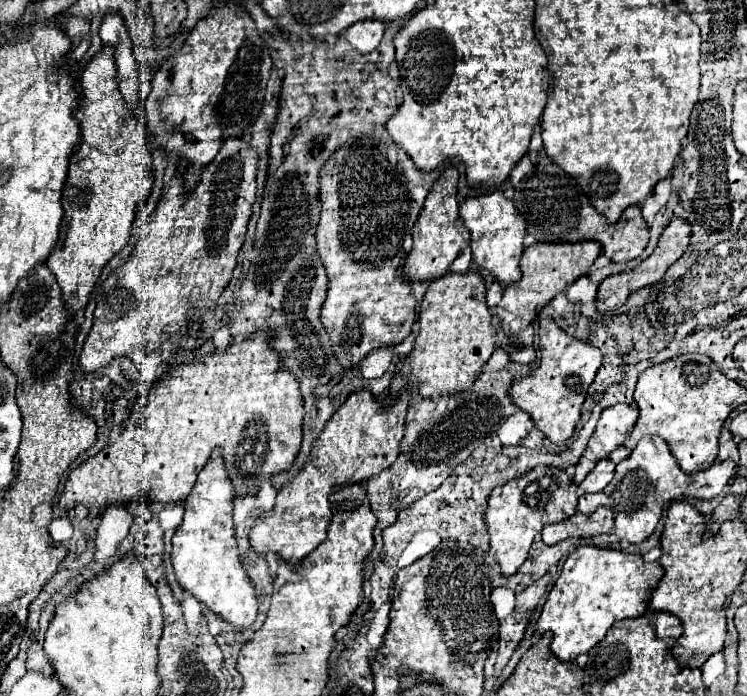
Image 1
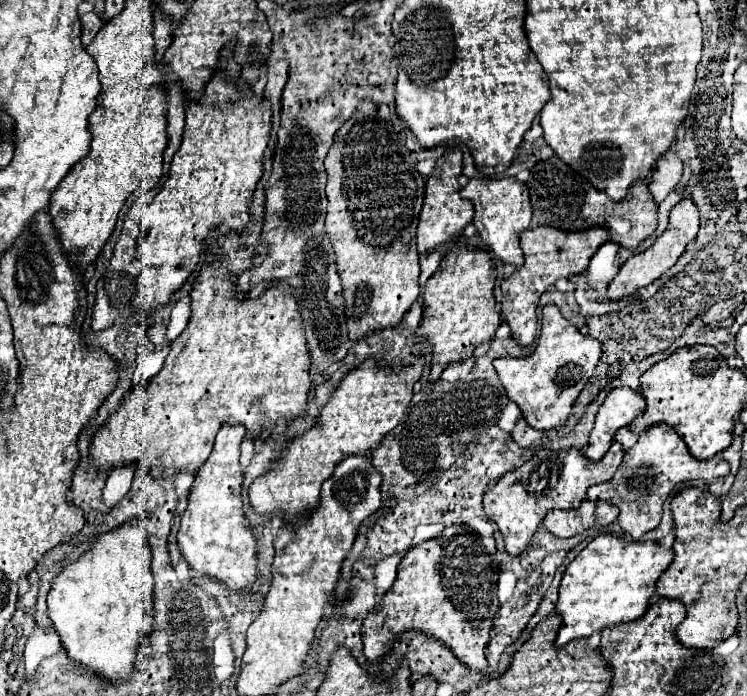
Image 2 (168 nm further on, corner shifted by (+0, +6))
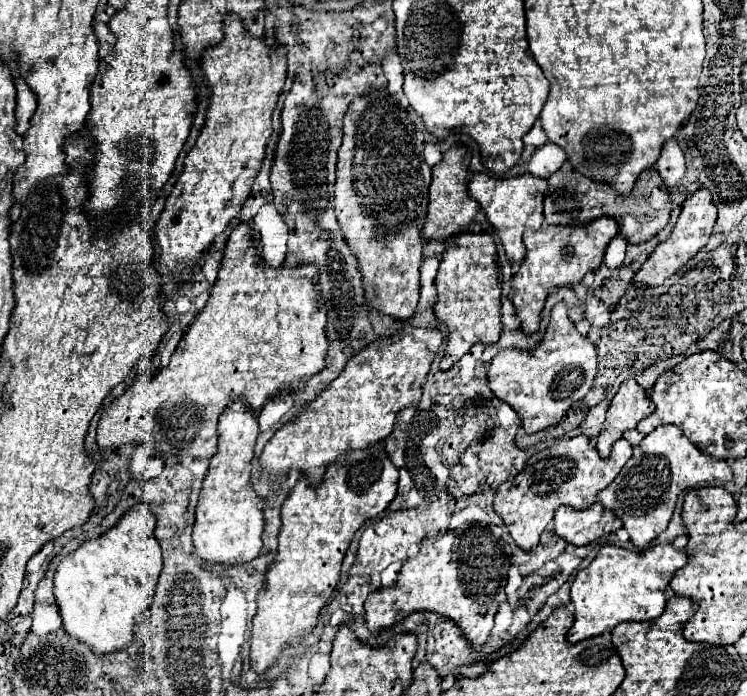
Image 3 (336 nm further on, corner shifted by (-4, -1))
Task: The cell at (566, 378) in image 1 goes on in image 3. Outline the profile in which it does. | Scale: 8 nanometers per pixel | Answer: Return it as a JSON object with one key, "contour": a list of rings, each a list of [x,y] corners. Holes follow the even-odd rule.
{"contour":[[[557,303],[551,311],[547,331],[533,349],[505,349],[497,353],[489,365],[489,385],[497,399],[509,403],[519,415],[527,433],[537,433],[557,425],[567,409],[583,399],[593,385],[597,373],[595,345],[583,337],[567,315],[565,303]]]}

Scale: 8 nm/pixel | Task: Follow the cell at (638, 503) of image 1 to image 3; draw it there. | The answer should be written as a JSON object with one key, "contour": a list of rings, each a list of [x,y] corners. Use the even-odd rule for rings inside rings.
{"contour":[[[661,425],[651,431],[637,447],[633,457],[625,463],[617,479],[609,483],[597,497],[607,509],[611,509],[627,529],[631,543],[645,549],[659,533],[663,533],[671,521],[677,497],[689,489],[709,481],[729,481],[731,467],[723,459],[705,455],[685,433],[675,425]]]}

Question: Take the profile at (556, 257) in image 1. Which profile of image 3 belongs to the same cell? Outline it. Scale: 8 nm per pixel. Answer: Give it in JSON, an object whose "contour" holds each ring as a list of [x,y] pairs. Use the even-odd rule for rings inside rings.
{"contour":[[[607,215],[597,217],[585,225],[545,225],[539,231],[523,233],[527,253],[519,271],[511,279],[509,299],[517,309],[517,317],[521,319],[521,329],[525,333],[535,333],[539,329],[539,315],[549,295],[549,289],[575,285],[583,279],[587,271],[595,271],[603,261],[607,243],[617,233],[619,225]]]}

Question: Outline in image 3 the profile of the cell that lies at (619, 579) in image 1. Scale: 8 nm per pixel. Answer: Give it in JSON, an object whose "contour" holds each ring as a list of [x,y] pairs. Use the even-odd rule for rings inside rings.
{"contour":[[[671,543],[647,549],[621,549],[603,545],[589,567],[581,569],[571,585],[571,601],[575,605],[575,623],[569,629],[569,643],[603,635],[623,621],[651,621],[665,609],[665,589],[673,575],[687,565],[687,551],[675,549]]]}

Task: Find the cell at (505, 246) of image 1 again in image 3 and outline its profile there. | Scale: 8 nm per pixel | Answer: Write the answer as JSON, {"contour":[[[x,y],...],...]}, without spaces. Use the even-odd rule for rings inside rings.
{"contour":[[[471,173],[471,179],[469,179],[469,195],[475,201],[479,201],[481,209],[487,213],[487,219],[495,227],[505,247],[505,253],[511,261],[521,261],[525,257],[525,245],[521,241],[523,231],[541,227],[545,193],[547,193],[547,179],[533,177],[531,173],[523,173],[511,179],[493,177],[487,173]]]}

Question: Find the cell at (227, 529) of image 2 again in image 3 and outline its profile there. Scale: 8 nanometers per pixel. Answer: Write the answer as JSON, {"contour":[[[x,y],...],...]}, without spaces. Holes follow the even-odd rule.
{"contour":[[[241,401],[229,403],[219,417],[219,451],[213,455],[209,473],[203,481],[199,503],[195,509],[193,545],[195,553],[209,563],[243,565],[259,557],[263,541],[261,533],[265,527],[263,499],[251,485],[251,459],[255,441],[259,437],[257,415]]]}

